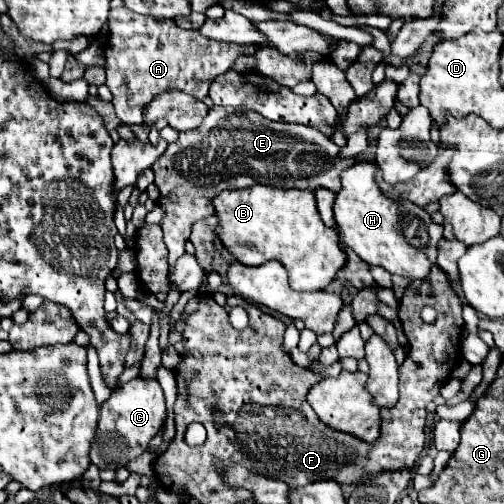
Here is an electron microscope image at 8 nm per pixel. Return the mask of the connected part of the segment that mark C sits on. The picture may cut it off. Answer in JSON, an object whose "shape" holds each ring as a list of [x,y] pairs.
{"shape":[[[131,379],[129,383],[117,387],[111,397],[101,407],[99,427],[91,443],[91,463],[99,469],[119,469],[125,463],[137,459],[149,445],[149,441],[159,433],[167,419],[167,407],[163,389],[155,379]]]}

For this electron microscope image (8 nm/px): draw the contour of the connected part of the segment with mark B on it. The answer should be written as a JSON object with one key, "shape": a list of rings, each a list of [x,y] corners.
{"shape":[[[267,185],[227,189],[213,199],[213,207],[219,217],[215,235],[225,249],[243,265],[261,265],[269,259],[279,261],[287,269],[289,285],[295,291],[325,289],[345,265],[339,233],[323,225],[311,191]]]}

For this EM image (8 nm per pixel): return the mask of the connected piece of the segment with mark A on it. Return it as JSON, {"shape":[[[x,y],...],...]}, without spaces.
{"shape":[[[127,7],[111,9],[105,71],[117,117],[127,125],[139,125],[139,121],[143,121],[143,109],[157,95],[171,89],[205,99],[213,79],[227,73],[233,61],[243,55],[243,49],[245,47],[241,45],[223,45],[219,41],[211,41],[199,31],[181,29],[175,25],[175,21],[139,15]]]}

